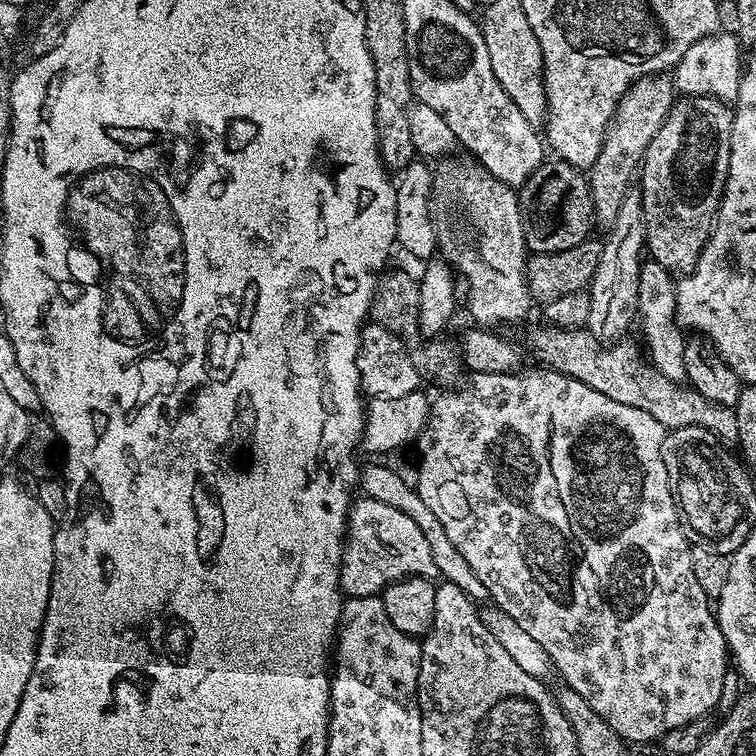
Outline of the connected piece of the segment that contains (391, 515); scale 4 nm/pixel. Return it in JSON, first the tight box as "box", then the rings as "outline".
{"box":[340,496,436,597],"outline":[[[369,496],[353,499],[340,563],[340,591],[345,597],[380,596],[385,588],[408,576],[432,578],[436,575],[434,554],[430,554],[426,534],[418,530],[418,525],[407,514],[394,510],[394,506],[374,502]]]}

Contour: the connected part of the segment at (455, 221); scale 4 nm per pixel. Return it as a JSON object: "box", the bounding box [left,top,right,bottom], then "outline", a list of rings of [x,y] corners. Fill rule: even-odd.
{"box":[432,158,534,326],"outline":[[[440,158],[435,161],[432,168],[432,221],[436,227],[436,243],[438,252],[443,259],[452,265],[459,275],[470,282],[470,302],[466,306],[466,312],[473,316],[475,323],[480,326],[496,326],[492,324],[516,324],[528,316],[528,311],[534,308],[534,301],[528,292],[526,283],[526,249],[524,247],[524,231],[522,230],[522,218],[520,217],[520,197],[517,189],[496,180],[475,158],[468,160],[456,160],[457,158]]]}

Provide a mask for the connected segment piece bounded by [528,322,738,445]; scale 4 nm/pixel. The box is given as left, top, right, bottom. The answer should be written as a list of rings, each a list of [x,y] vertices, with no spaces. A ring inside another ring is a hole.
[[[547,322],[541,325],[528,332],[528,348],[540,359],[537,361],[541,365],[606,394],[606,398],[614,398],[614,402],[626,402],[626,406],[638,406],[646,410],[646,414],[654,414],[665,430],[703,428],[715,439],[717,436],[728,444],[737,443],[738,422],[733,409],[702,398],[691,386],[685,387],[683,392],[679,383],[672,383],[647,359],[640,360],[640,352],[634,345],[616,342],[609,347],[584,328],[556,328]]]

